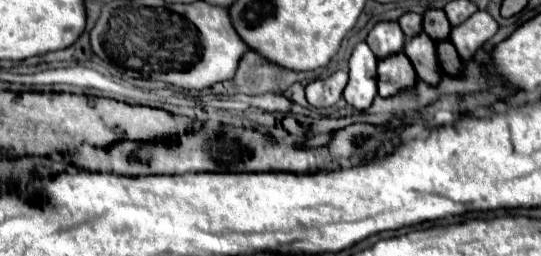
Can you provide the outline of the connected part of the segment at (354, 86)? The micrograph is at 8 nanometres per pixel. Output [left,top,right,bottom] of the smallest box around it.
[344,43,378,111]

